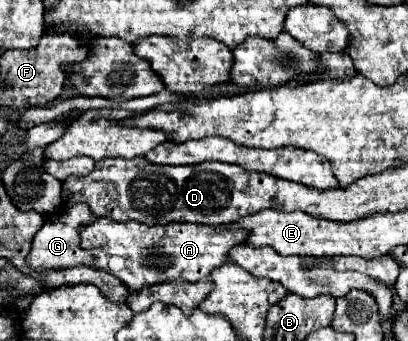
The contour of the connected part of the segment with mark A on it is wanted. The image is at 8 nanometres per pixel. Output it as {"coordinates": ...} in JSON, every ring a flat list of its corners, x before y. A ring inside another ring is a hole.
{"coordinates":[[110,216,96,218,82,226,80,246,94,256,92,268,106,270,120,278,130,290,138,292,144,286,154,286,166,280,184,278,198,282,206,278,214,268,228,262,228,250,246,240,244,230,226,230,222,226,198,226,198,224,158,224,146,226,138,222,122,224]]}

